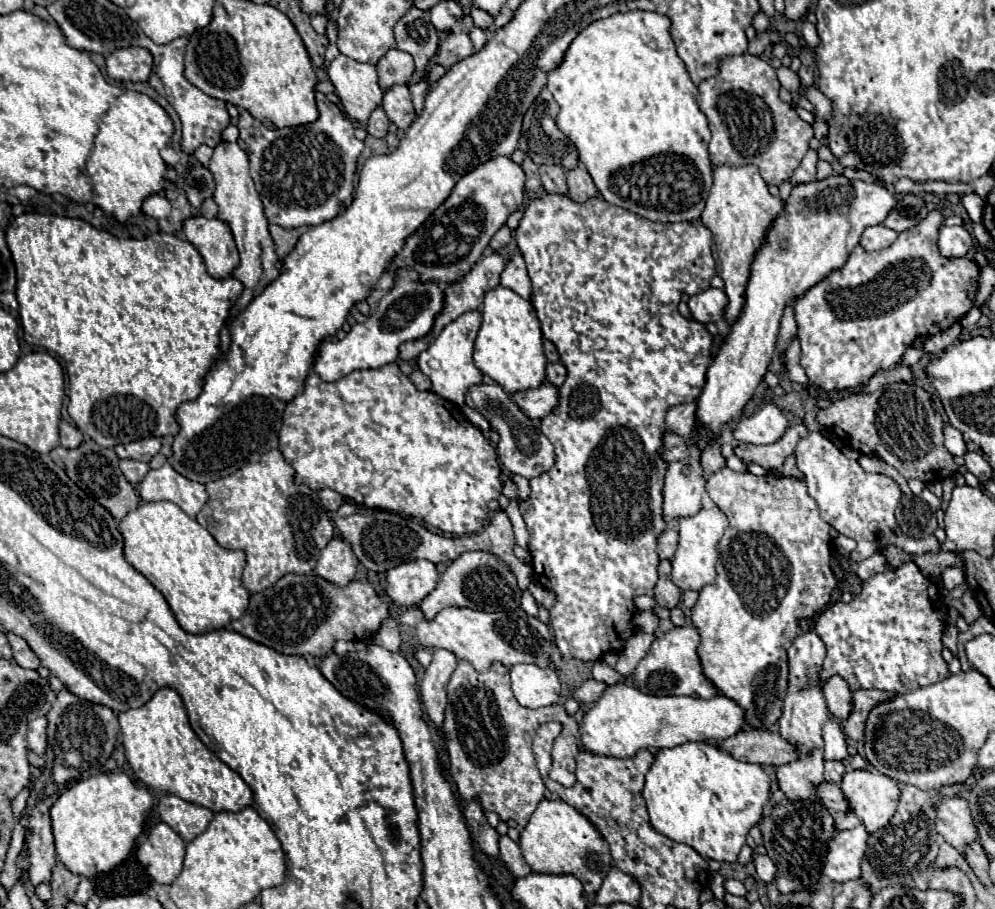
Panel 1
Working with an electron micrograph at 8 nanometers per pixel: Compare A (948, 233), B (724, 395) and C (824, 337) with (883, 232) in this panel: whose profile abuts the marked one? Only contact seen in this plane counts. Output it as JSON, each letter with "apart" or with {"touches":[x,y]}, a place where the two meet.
{"A":"apart","B":{"touches":[866,228]},"C":{"touches":[877,250]}}

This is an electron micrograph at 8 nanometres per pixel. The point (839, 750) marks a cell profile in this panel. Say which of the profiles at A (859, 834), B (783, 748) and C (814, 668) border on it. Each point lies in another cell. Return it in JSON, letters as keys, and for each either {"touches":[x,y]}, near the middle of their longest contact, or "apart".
{"A":"apart","B":"apart","C":{"touches":[822,738]}}

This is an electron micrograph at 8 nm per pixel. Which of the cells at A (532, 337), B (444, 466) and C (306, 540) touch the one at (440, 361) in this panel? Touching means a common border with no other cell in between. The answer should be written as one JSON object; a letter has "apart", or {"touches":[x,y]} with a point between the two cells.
{"A":{"touches":[474,344]},"B":{"touches":[445,398]},"C":"apart"}

